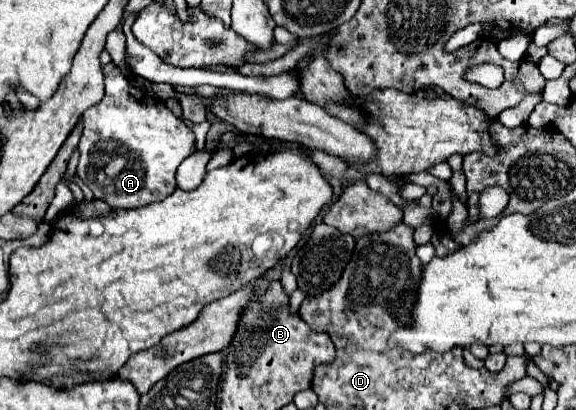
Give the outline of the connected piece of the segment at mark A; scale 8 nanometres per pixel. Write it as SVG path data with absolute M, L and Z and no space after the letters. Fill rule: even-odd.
M113 62L103 66L103 74L103 100L83 112L77 174L93 190L95 200L103 200L111 208L141 208L163 200L177 188L175 172L195 150L195 134L159 100L139 98L135 86Z

